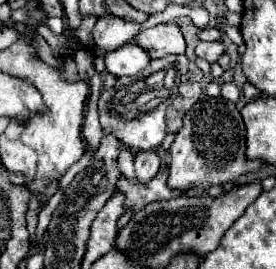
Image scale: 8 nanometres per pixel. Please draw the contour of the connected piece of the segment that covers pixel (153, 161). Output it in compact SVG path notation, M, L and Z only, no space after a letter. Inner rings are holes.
M155 150L135 154L135 174L141 182L149 182L159 172L159 166L161 166L161 158Z

